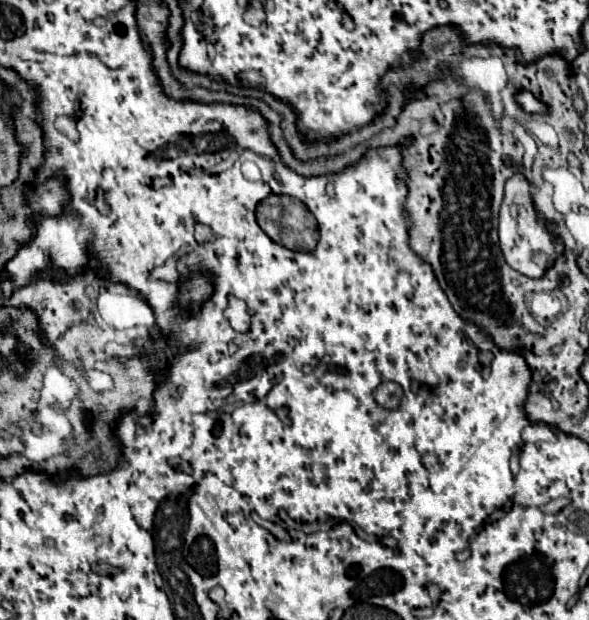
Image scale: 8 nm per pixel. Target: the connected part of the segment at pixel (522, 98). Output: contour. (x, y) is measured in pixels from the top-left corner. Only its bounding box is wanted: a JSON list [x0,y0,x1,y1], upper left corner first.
[517,92,547,112]

